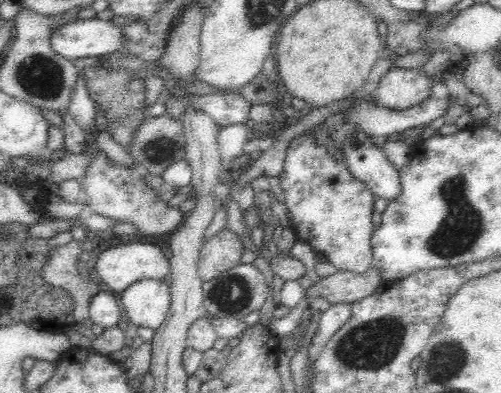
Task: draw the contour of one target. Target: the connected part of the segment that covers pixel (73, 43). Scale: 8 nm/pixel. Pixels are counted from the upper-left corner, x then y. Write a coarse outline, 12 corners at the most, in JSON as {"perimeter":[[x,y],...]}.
{"perimeter":[[75,19],[50,34],[58,55],[70,59],[123,51],[118,24]]}

